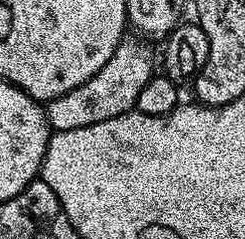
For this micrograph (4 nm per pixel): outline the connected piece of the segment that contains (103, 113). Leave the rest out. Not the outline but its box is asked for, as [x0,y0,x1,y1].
[44,40,154,131]

